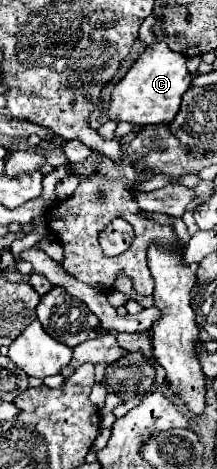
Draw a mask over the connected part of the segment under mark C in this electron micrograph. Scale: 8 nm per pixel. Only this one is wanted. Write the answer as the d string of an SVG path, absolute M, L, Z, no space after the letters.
M163 41L153 43L135 61L129 73L115 85L107 115L113 121L127 121L137 127L169 123L179 111L181 97L189 87L191 87L191 73L185 67L185 55L171 51Z

